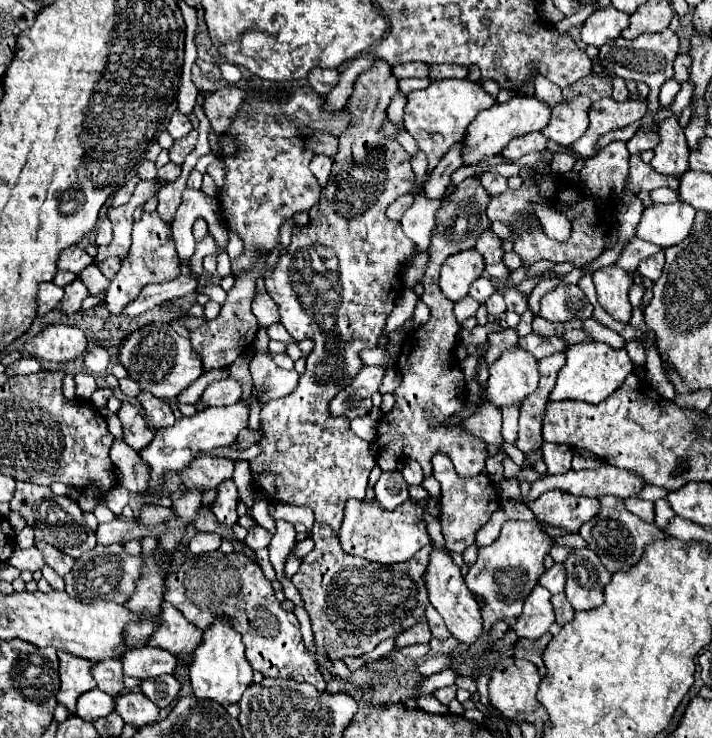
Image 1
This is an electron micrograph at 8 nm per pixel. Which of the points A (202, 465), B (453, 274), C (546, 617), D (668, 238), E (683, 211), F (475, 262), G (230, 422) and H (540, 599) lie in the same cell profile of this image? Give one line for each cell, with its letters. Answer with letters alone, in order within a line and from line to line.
A
B F
C H
D E
G

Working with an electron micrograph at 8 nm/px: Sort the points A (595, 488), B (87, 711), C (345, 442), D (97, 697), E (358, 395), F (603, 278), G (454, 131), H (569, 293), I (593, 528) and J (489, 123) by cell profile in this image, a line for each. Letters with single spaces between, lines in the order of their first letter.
A
B D
C
E
F
G
H
I
J

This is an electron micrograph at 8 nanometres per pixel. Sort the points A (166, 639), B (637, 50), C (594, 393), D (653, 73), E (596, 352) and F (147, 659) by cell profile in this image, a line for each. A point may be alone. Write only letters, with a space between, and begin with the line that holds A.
A
B D
C E
F

